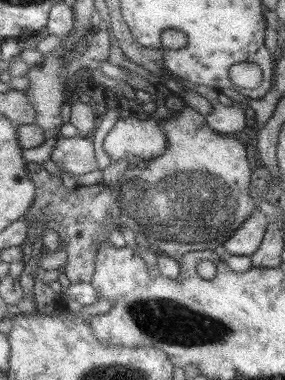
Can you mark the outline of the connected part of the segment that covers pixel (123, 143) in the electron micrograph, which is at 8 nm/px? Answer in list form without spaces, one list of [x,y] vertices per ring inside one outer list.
[[[135,117],[118,118],[117,123],[107,133],[103,150],[109,155],[110,162],[121,158],[140,156],[144,162],[156,158],[167,148],[168,142],[163,134],[161,122],[153,118],[145,121]]]

